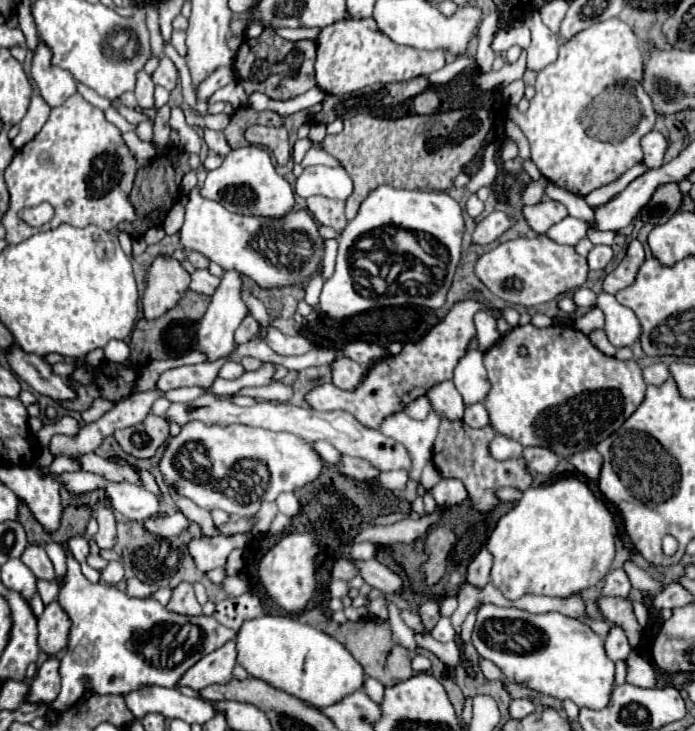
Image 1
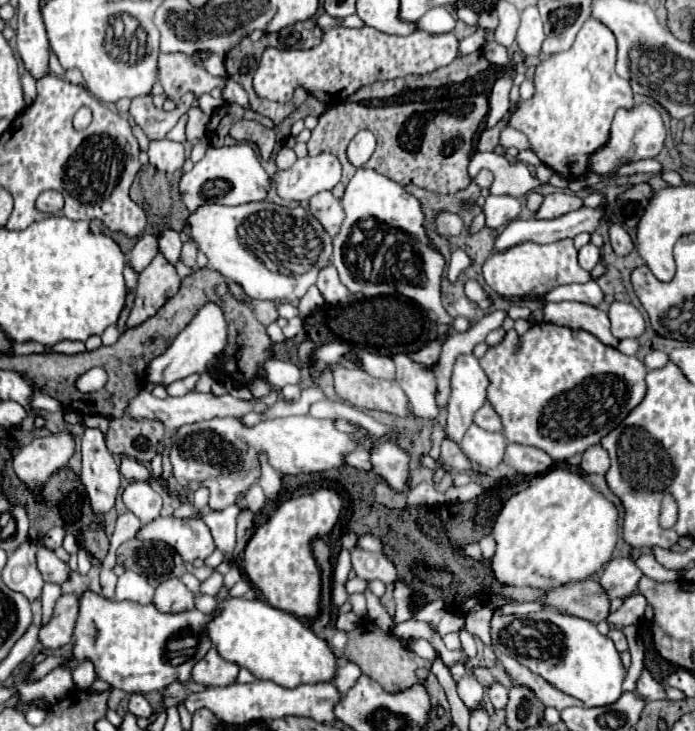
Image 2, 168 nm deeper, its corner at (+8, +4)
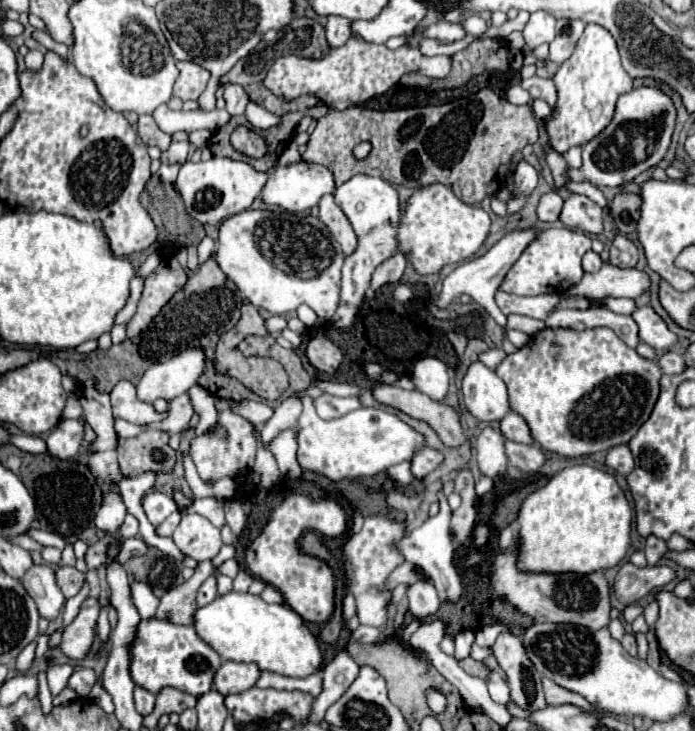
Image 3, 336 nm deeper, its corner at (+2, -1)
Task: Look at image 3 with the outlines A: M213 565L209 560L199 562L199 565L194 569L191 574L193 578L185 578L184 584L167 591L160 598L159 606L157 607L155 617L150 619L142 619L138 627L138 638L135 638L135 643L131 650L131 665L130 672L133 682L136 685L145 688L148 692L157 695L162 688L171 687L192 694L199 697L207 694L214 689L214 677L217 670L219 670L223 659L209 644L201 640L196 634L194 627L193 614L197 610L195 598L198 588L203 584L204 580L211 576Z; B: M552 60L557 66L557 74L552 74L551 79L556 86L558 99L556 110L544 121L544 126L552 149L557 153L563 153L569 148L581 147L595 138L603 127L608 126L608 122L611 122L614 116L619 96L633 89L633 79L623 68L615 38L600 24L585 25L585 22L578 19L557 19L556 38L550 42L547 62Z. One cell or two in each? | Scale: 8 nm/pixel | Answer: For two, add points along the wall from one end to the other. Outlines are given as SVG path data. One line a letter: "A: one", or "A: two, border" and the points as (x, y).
A: two, border (154, 617), (177, 624), (193, 625)
B: two, border (586, 25), (573, 51), (566, 60), (557, 66)

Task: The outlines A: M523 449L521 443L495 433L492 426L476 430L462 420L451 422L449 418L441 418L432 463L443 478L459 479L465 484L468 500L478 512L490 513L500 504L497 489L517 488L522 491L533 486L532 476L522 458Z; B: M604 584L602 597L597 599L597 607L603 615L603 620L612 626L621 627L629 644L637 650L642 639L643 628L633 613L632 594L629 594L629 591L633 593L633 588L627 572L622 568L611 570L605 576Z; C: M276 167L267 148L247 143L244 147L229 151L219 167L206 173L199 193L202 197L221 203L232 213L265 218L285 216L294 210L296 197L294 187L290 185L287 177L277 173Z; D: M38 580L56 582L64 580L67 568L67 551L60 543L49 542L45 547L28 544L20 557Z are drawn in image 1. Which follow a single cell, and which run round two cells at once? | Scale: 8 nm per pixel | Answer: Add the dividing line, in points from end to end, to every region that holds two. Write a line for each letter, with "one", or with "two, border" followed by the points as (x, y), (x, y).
A: two, border (495, 433), (488, 442), (488, 452), (494, 458), (497, 460), (521, 458)
B: two, border (602, 596), (614, 595), (630, 598)
C: one
D: two, border (44, 547), (52, 563), (57, 579)

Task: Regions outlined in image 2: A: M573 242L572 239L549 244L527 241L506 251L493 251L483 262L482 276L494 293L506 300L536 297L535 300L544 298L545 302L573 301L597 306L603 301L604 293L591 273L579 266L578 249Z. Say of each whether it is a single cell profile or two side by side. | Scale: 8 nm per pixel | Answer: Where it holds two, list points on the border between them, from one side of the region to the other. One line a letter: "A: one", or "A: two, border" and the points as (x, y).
A: two, border (592, 278), (587, 282), (573, 282), (556, 286), (544, 297)

